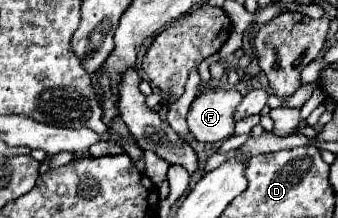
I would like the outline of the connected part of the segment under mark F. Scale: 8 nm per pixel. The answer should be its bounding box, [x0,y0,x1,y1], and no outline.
[186,90,242,142]

